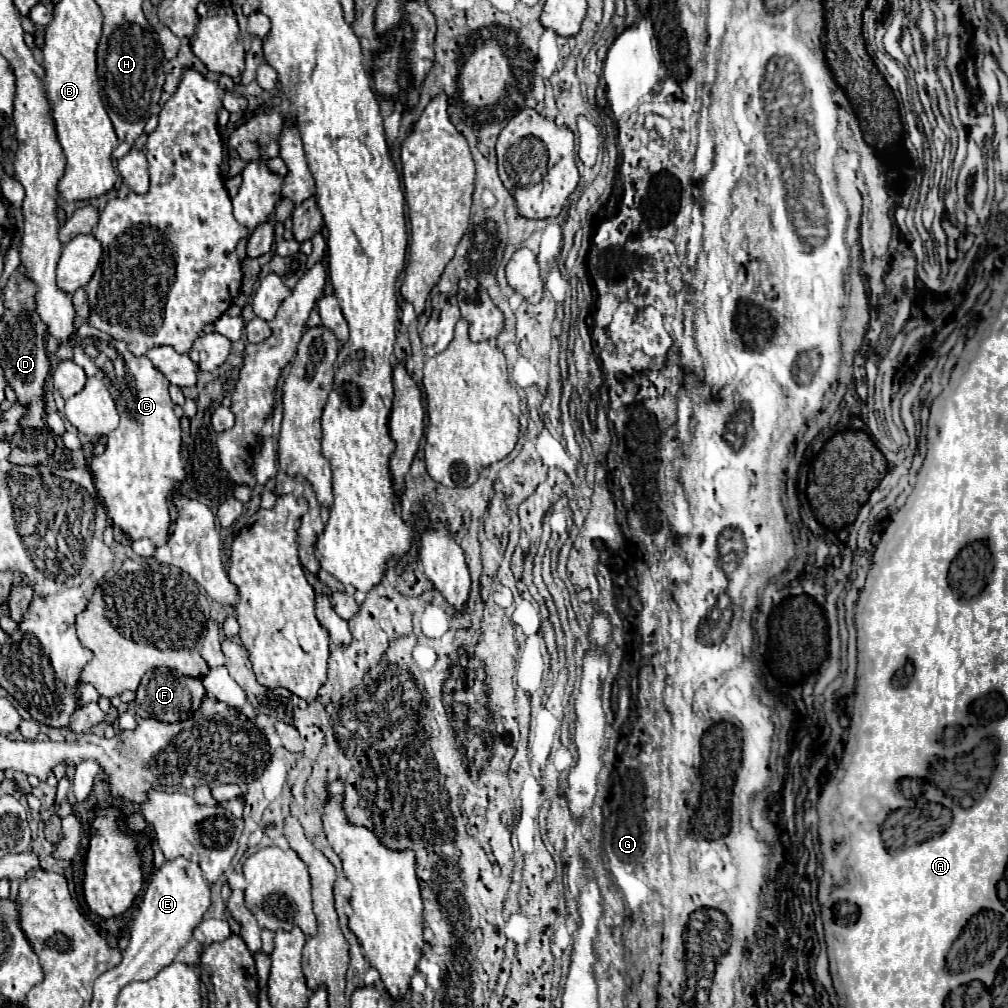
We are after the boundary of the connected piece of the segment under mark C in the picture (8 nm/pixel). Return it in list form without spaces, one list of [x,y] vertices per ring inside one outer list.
[[[89,323],[75,333],[73,353],[73,361],[89,377],[101,381],[107,377],[107,391],[121,415],[119,427],[107,435],[105,453],[91,461],[95,487],[107,505],[109,517],[131,541],[151,539],[155,547],[161,547],[169,539],[169,499],[187,479],[181,457],[181,423],[173,413],[169,381],[147,357],[135,357],[125,341],[115,341]]]

